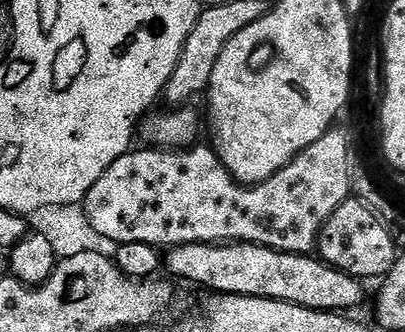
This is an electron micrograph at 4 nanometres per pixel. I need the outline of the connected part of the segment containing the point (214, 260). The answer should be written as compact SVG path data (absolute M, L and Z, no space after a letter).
M201 242L171 246L165 255L164 266L176 277L216 294L284 300L300 308L331 312L354 312L350 310L356 309L362 302L363 283L332 268L321 258L309 254L289 254L247 242Z

